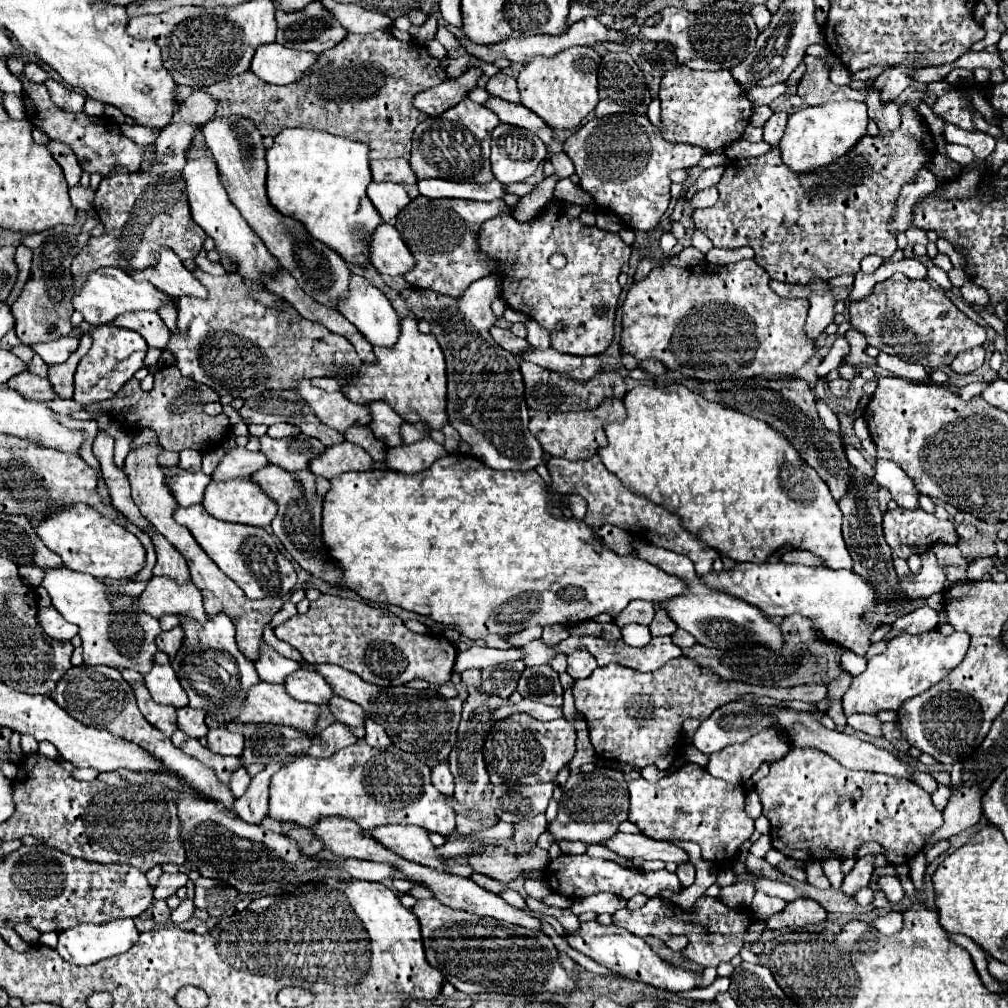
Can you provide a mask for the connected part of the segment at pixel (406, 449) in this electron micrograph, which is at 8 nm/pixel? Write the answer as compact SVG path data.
M423 437L413 445L401 445L401 447L389 449L385 463L389 465L389 469L399 473L417 473L431 467L435 459L445 455L447 451L441 443L433 441L431 437Z

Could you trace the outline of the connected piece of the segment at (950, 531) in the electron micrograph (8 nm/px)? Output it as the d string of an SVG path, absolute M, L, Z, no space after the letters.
M923 509L887 511L883 517L885 541L893 551L893 557L907 559L911 553L925 553L935 541L959 543L955 525L951 521L937 519Z

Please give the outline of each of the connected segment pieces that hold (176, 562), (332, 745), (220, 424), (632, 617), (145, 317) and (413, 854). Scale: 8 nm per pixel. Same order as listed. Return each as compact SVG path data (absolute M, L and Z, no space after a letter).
M155 527L149 529L153 535L153 545L157 553L157 563L153 567L153 575L173 575L177 583L189 581L189 569L183 555L161 535L155 531Z
M335 721L311 739L311 747L309 747L307 755L311 755L311 757L329 757L329 755L333 755L333 751L349 747L355 741L357 741L357 737L351 733L351 729L345 723Z
M175 365L161 367L155 373L155 385L151 391L141 391L137 379L131 379L113 399L105 403L93 403L85 409L93 413L111 413L125 429L137 431L139 427L151 427L159 435L159 443L167 451L183 451L183 449L197 449L197 451L209 451L217 449L225 437L231 433L231 423L227 415L207 415L203 411L205 403L219 401L219 395L203 383L197 383L189 377L183 377Z
M631 601L629 607L625 607L625 611L621 611L621 615L615 619L615 623L619 627L627 625L627 623L641 623L641 625L649 625L653 621L655 615L655 605L649 601Z
M131 311L131 313L123 313L123 315L115 317L111 321L111 325L137 331L147 341L147 345L157 347L157 349L163 349L165 343L169 341L169 335L171 335L171 331L165 327L165 323L161 321L157 311Z
M381 825L375 829L365 831L367 837L379 841L385 849L393 851L395 855L427 865L431 869L441 867L441 859L435 855L435 847L431 845L427 831L413 825Z

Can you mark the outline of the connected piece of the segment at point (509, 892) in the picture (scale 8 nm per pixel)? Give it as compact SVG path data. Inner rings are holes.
M505 889L505 891L501 891L499 897L503 897L509 905L513 905L513 907L517 907L517 909L523 909L523 907L525 907L525 901L523 901L521 895L519 895L517 891L513 891L513 889Z

